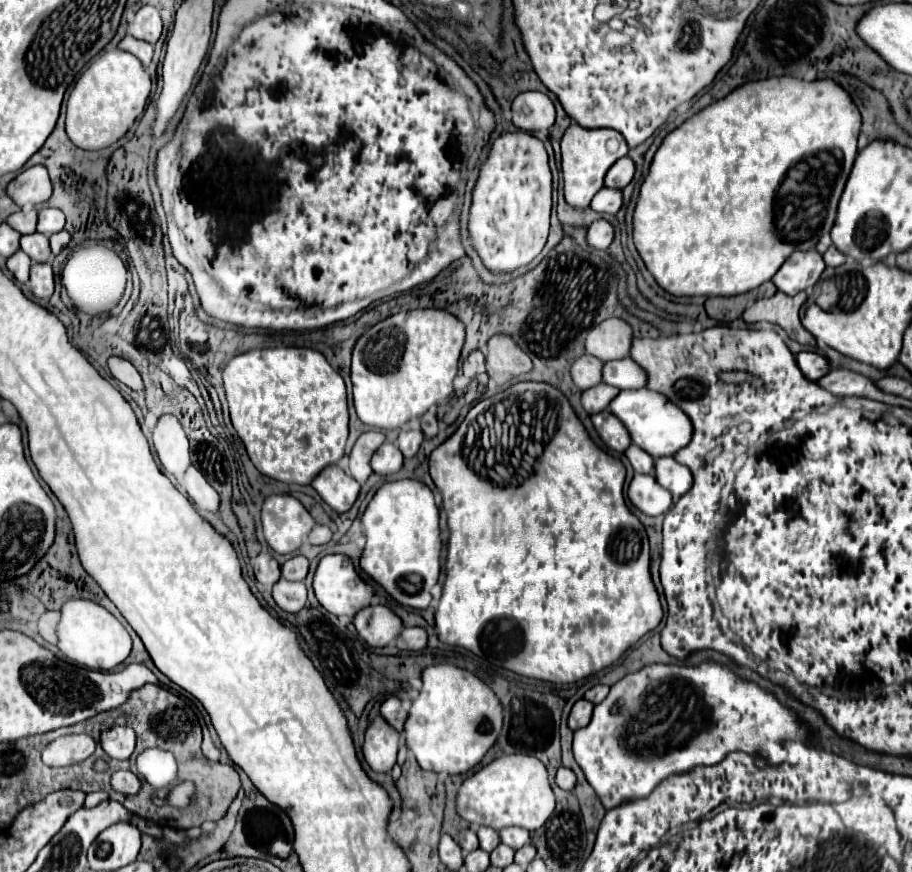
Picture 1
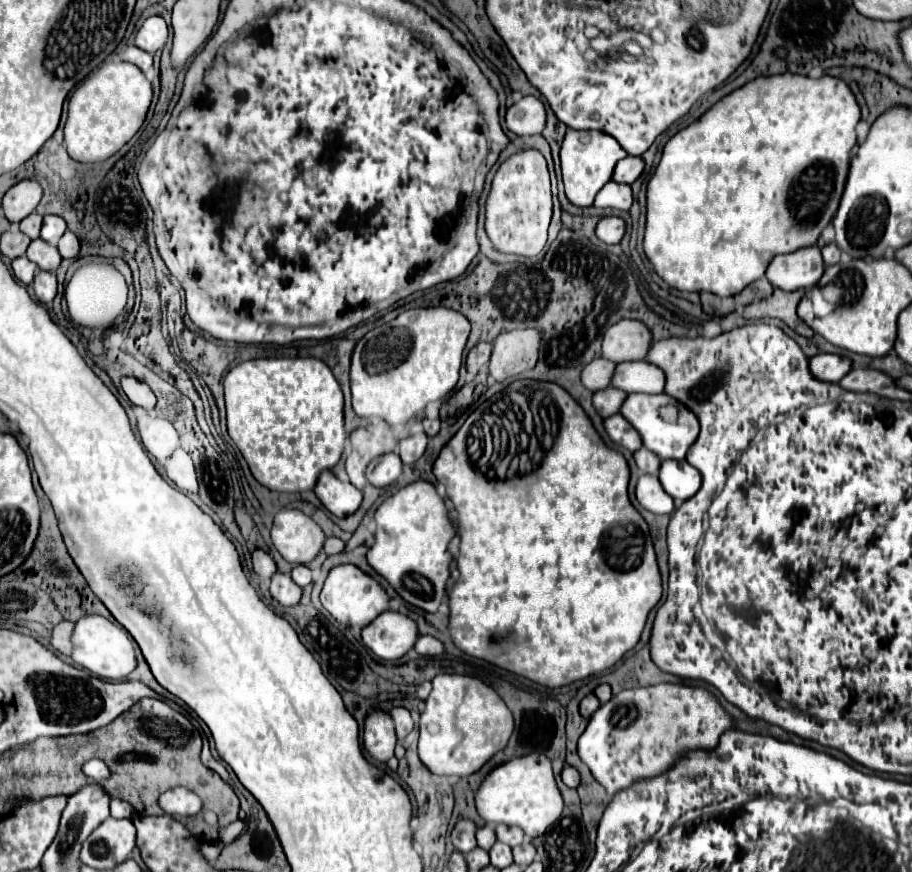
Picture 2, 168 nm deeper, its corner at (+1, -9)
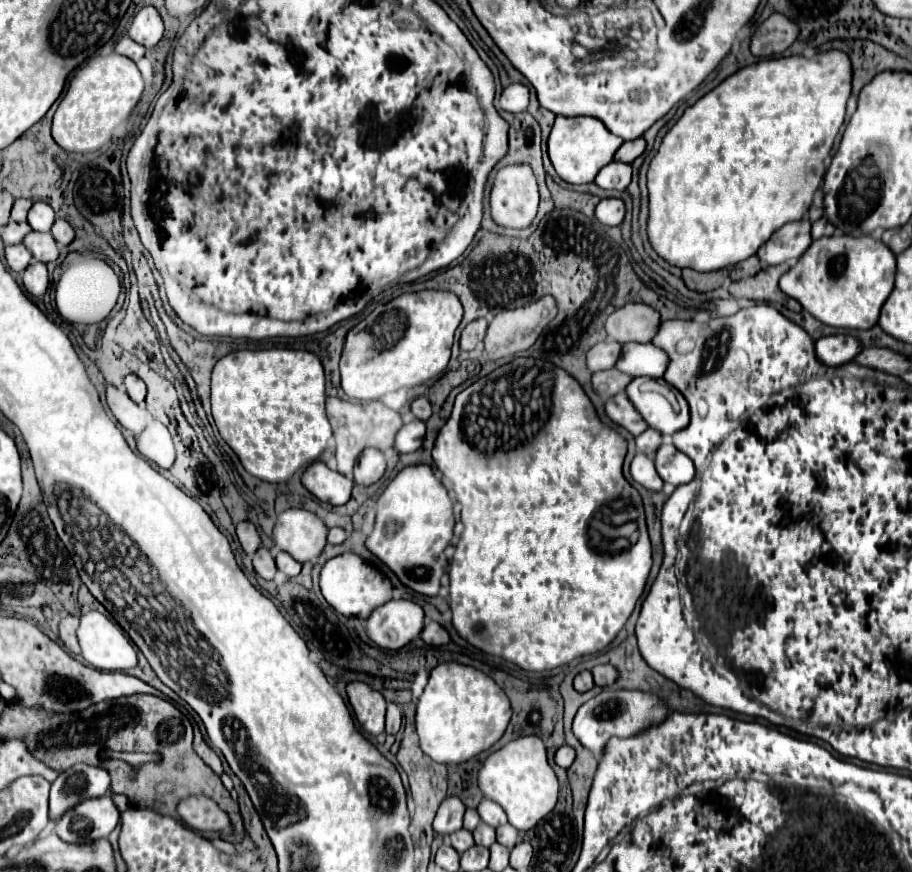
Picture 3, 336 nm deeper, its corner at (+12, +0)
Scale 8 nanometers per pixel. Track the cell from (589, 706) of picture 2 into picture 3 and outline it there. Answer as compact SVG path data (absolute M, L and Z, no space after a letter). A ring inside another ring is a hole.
M582 671L574 677L574 689L576 691L590 691L594 687L594 681L592 681L592 673L590 671Z

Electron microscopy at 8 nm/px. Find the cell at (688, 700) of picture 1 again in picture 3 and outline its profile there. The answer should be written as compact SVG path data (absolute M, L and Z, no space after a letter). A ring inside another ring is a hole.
M606 689L578 709L578 713L574 717L574 723L572 723L572 731L580 739L580 743L586 745L588 749L592 749L594 755L598 757L610 737L632 737L632 735L648 729L650 725L664 721L664 717L668 713L670 711L668 711L666 703L660 701L652 693Z

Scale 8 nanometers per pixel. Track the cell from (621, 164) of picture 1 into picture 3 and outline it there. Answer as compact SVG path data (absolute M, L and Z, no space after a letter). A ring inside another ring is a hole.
M644 137L634 139L634 141L626 141L626 143L622 143L622 147L616 151L614 159L616 159L616 161L622 161L622 163L632 163L636 157L640 157L640 155L644 153L644 149L646 149Z

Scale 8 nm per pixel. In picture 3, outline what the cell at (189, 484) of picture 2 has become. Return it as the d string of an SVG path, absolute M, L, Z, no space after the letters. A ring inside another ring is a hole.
M160 421L148 425L146 431L136 435L134 439L140 455L144 455L148 461L154 461L158 467L164 469L168 469L174 463L174 455L176 455L174 445L168 429Z

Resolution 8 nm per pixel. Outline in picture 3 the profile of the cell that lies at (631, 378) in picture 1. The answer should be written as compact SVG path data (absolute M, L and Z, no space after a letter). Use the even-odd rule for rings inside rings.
M624 343L616 367L632 377L658 379L668 369L668 355L654 343Z

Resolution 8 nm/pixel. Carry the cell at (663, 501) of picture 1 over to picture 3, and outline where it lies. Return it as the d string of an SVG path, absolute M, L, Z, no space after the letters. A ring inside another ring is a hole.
M636 455L632 465L630 465L630 473L632 477L642 483L646 489L650 491L660 491L662 489L662 479L660 475L656 473L656 467L654 467L654 461L648 457L648 455Z

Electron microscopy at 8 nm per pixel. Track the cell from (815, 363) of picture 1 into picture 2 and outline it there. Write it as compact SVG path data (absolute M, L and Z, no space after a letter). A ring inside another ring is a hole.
M817 354L809 360L811 374L821 382L839 382L849 372L849 368L851 362L837 354Z

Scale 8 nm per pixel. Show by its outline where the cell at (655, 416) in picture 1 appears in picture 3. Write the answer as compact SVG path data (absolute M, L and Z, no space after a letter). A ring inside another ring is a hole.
M642 377L634 379L628 385L626 393L650 427L658 429L662 435L672 435L690 423L688 403L682 397L680 397L680 411L676 413L660 393L640 391L640 385L642 385Z

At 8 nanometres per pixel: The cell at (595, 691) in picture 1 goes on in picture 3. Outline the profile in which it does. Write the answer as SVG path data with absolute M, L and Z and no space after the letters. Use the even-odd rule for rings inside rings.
M596 665L596 667L592 669L592 675L594 675L594 683L596 683L598 687L610 687L610 685L614 685L616 679L618 679L618 671L616 671L616 667L612 667L612 665Z

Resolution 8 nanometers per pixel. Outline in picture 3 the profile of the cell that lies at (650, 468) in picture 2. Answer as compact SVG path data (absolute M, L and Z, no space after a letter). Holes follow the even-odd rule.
M648 427L642 435L636 437L636 447L638 447L640 453L644 453L648 457L654 457L656 451L658 451L658 447L662 445L662 441L664 441L664 437L656 429Z

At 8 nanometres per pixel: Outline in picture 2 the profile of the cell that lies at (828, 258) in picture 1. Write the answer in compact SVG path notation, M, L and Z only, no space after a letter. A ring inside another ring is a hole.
M827 244L821 252L823 252L823 262L825 262L825 266L837 264L839 258L841 258L841 250L839 250L835 244Z

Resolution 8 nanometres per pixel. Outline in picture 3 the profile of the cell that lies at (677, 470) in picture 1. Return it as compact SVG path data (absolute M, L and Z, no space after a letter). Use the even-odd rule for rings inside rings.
M670 441L662 443L658 453L656 453L656 471L666 483L684 485L694 479L694 463L688 455L678 451Z

